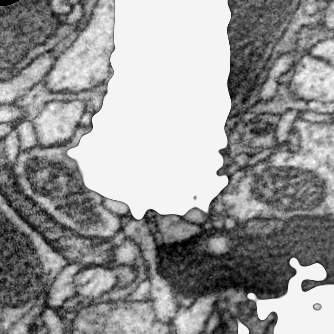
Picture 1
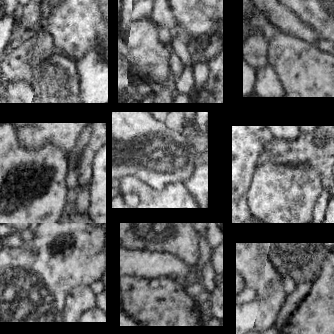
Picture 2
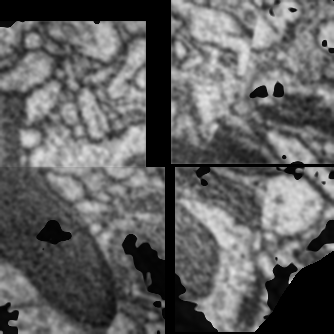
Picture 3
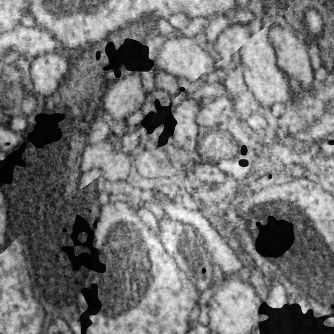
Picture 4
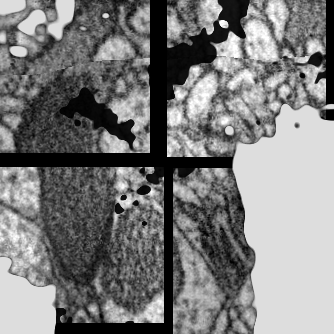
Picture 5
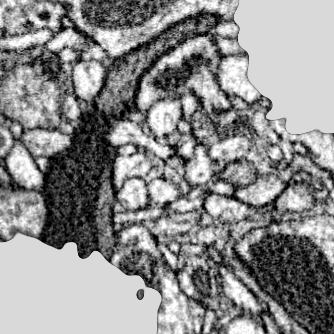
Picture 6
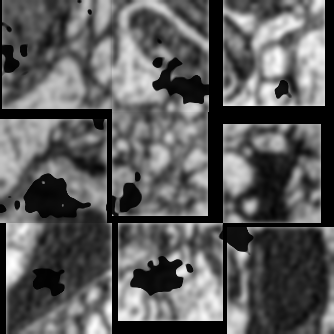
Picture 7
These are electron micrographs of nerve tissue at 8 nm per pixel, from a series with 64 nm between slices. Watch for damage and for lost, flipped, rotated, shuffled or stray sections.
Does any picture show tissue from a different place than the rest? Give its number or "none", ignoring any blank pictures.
2

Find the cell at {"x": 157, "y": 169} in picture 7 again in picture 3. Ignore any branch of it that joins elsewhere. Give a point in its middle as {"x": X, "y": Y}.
{"x": 92, "y": 116}

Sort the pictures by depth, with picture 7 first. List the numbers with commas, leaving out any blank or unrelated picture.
7, 1, 6, 4, 5, 3

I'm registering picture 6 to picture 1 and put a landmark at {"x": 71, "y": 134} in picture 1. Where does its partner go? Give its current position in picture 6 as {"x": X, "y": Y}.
{"x": 234, "y": 90}

